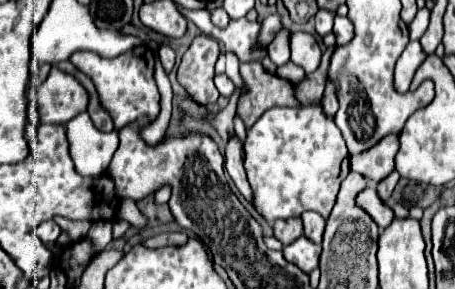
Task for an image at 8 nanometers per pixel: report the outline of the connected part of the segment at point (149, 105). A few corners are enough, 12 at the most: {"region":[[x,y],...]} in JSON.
{"region":[[142,44],[116,58],[74,52],[70,62],[94,80],[116,130],[160,94],[154,52]]}

